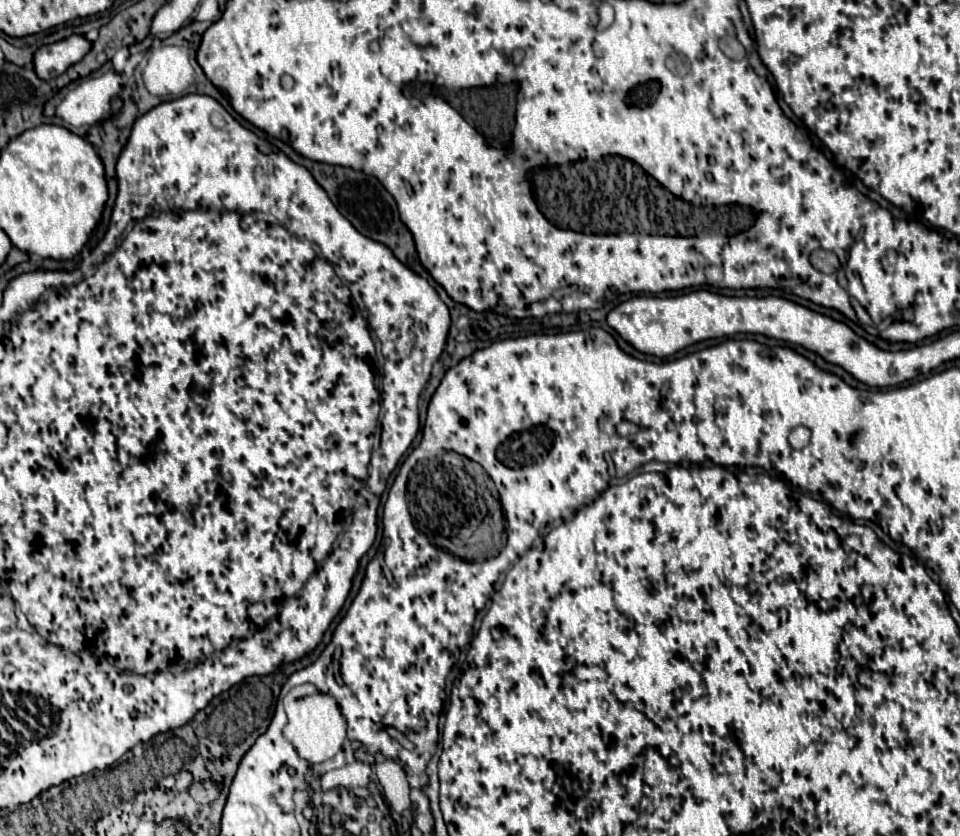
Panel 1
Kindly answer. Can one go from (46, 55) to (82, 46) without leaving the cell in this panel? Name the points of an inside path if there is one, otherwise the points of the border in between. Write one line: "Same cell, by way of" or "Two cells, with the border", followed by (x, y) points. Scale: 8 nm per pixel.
Same cell, by way of (46, 58)

